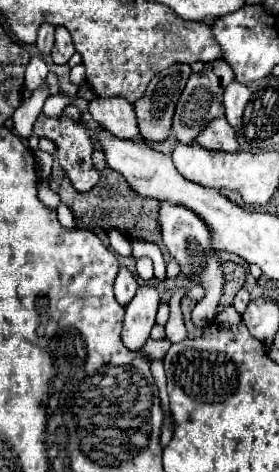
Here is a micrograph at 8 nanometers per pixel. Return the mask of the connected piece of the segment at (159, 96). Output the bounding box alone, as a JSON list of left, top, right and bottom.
[134,63,190,141]

